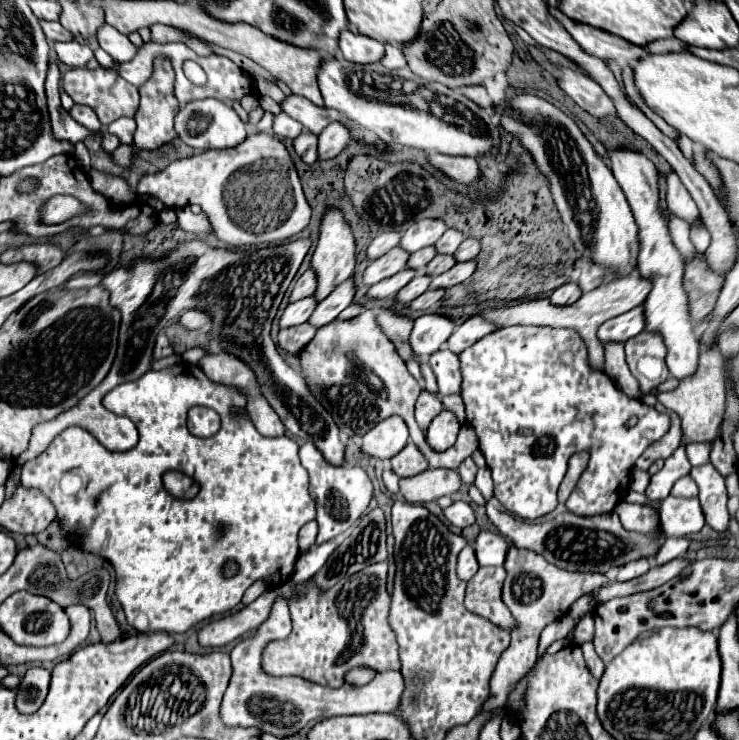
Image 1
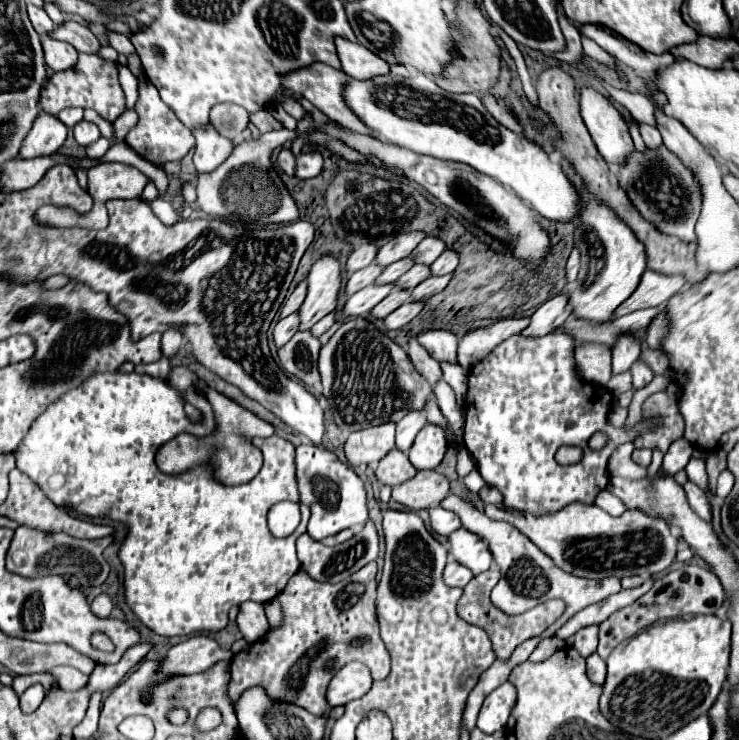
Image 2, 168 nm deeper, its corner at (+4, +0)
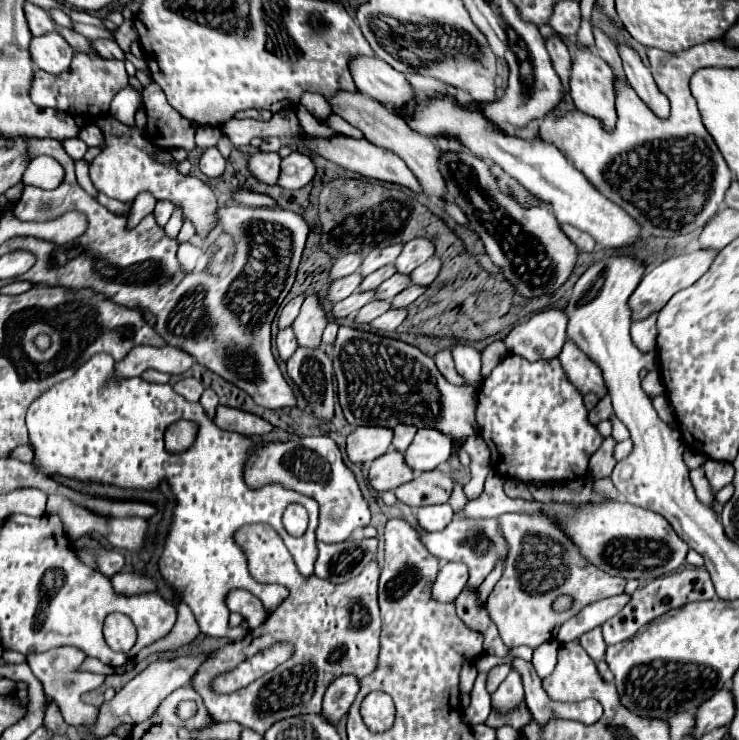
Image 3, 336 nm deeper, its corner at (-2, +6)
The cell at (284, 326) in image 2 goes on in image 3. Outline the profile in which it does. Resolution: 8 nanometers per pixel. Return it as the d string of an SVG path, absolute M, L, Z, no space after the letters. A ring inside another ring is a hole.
M288 326L288 328L284 328L284 330L278 332L278 336L276 336L276 346L278 346L278 354L280 354L282 360L288 360L288 358L294 354L294 350L298 348L298 342L296 342L296 338L294 338L292 326Z

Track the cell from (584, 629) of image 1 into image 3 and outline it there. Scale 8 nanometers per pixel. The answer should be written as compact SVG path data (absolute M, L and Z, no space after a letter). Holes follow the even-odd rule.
M592 628L588 630L586 634L580 636L580 644L582 648L596 660L600 662L606 654L606 644L604 644L604 638L602 638L602 630L600 628Z

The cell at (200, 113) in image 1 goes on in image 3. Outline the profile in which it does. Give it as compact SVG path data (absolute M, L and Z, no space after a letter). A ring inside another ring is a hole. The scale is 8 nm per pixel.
M212 146L212 148L206 148L206 150L202 152L198 164L200 164L200 170L202 170L208 178L216 178L216 176L220 176L220 174L224 172L226 160L224 160L224 156L220 154L220 150L218 150L216 146Z

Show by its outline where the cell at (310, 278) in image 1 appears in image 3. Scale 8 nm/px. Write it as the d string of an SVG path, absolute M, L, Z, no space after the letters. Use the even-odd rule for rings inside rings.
M300 294L300 296L292 298L292 300L284 306L284 310L282 310L280 318L278 318L278 326L280 326L280 328L286 328L286 326L290 326L290 324L296 320L296 316L298 316L298 312L300 312L300 306L302 306L304 298L306 298L306 296Z

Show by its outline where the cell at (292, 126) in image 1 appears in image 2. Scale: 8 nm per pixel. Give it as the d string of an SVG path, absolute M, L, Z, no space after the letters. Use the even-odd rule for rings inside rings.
M260 110L256 114L250 114L250 122L264 134L264 132L270 132L270 130L280 130L282 124L268 112L268 110Z

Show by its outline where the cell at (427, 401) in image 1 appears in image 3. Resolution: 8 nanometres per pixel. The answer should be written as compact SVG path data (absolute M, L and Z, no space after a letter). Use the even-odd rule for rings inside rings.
M400 424L394 428L394 440L392 440L392 446L400 452L406 452L406 448L412 444L414 440L414 434L416 434L416 426L410 426L410 424Z

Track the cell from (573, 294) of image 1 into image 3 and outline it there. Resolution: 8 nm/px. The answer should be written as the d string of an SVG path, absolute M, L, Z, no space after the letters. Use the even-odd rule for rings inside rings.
M546 308L532 314L528 320L514 324L504 338L504 346L522 358L552 358L558 356L566 340L566 314L560 308Z

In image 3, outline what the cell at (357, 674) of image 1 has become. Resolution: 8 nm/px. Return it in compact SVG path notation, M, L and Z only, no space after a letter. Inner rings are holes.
M354 674L336 678L336 680L328 686L328 690L326 690L326 694L324 694L322 714L336 724L336 722L348 712L348 708L350 708L350 704L354 702L358 690L360 690L360 680L358 680Z

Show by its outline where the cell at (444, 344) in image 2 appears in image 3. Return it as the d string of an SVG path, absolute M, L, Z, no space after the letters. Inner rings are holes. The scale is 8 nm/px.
M456 342L452 348L452 358L454 358L454 366L456 370L464 376L464 380L468 384L472 384L474 388L480 386L480 380L482 380L482 374L480 374L480 352L474 350L472 346L468 344L462 344L462 342Z

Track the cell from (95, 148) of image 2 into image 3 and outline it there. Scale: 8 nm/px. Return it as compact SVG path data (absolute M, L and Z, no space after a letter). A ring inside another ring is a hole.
M76 136L76 138L70 138L70 140L66 140L66 142L64 142L64 150L68 152L68 156L70 156L70 158L74 158L74 160L76 160L76 158L82 158L82 156L86 154L88 144Z

